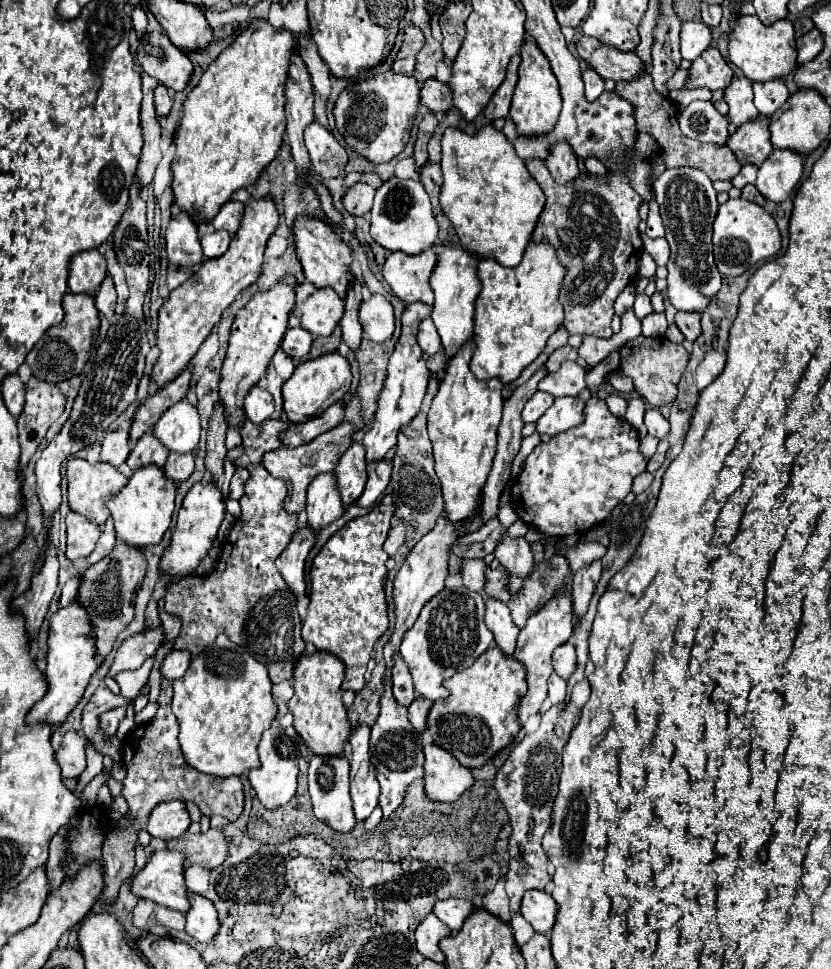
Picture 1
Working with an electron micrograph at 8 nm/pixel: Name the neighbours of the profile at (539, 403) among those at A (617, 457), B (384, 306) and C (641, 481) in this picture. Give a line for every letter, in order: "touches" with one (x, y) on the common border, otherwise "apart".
A: apart
B: apart
C: apart

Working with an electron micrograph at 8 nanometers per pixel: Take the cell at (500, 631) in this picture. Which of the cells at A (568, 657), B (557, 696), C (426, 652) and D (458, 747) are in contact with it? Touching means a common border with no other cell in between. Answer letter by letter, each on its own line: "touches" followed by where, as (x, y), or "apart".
A: apart
B: apart
C: touches (484, 620)
D: touches (502, 650)

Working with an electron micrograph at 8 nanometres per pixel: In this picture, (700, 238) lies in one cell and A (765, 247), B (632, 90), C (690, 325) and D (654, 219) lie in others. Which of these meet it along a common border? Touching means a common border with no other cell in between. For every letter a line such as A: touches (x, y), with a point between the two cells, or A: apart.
A: touches (712, 244)
B: touches (693, 167)
C: touches (689, 311)
D: touches (660, 215)

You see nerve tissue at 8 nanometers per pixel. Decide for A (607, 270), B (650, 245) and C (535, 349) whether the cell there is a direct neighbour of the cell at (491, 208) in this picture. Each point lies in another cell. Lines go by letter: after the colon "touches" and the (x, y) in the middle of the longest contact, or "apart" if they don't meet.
A: touches (542, 193)
B: apart
C: touches (505, 265)

